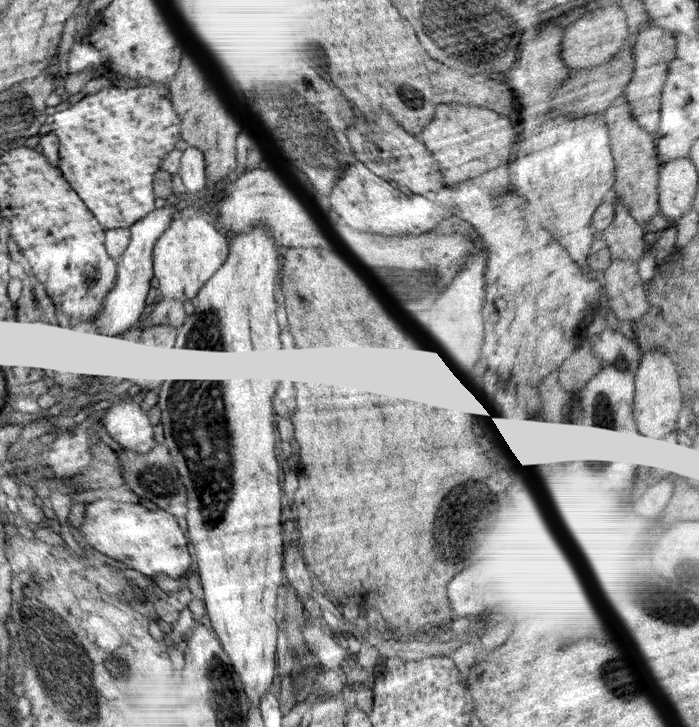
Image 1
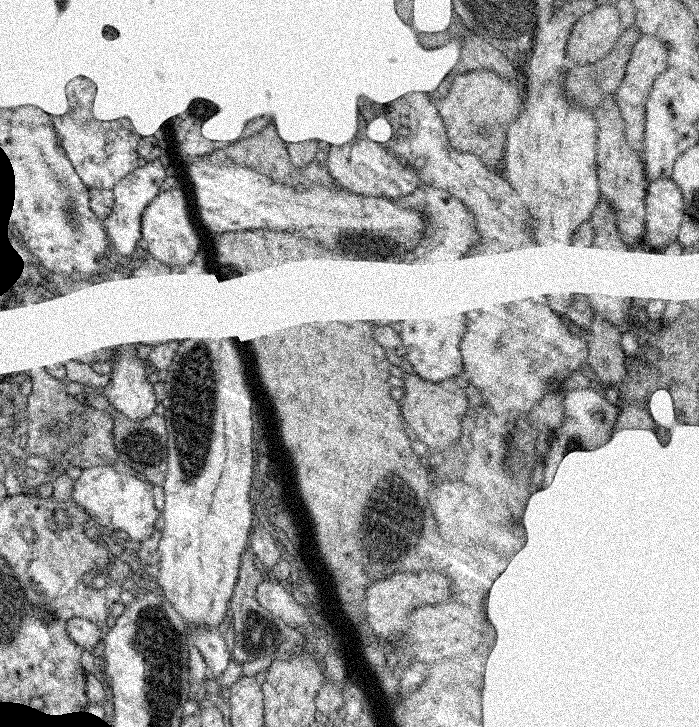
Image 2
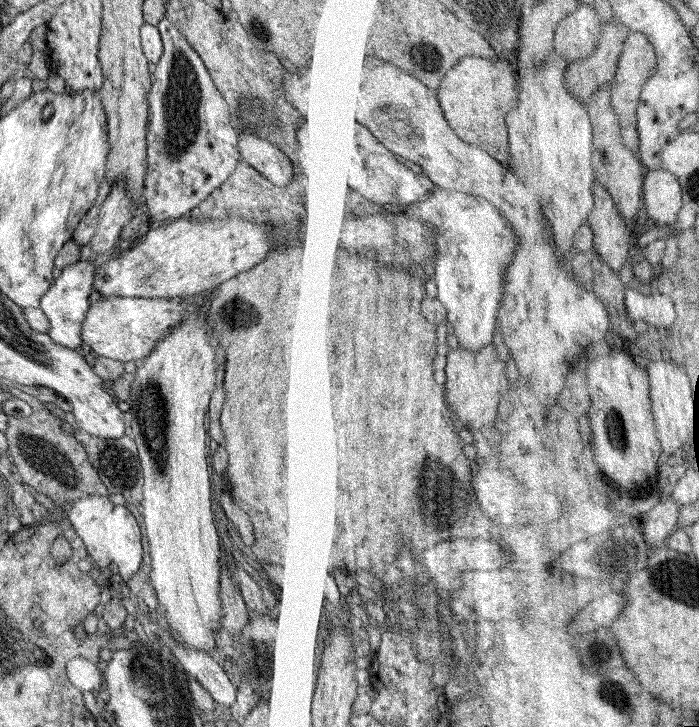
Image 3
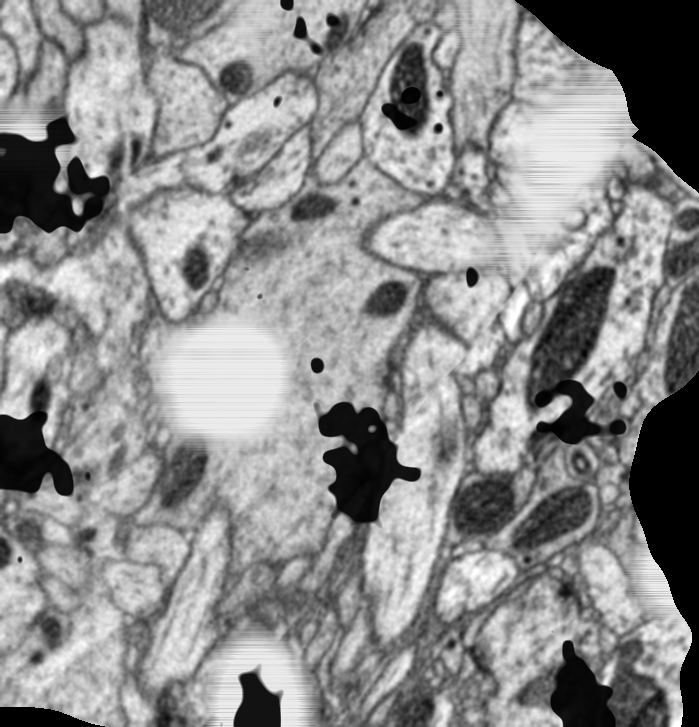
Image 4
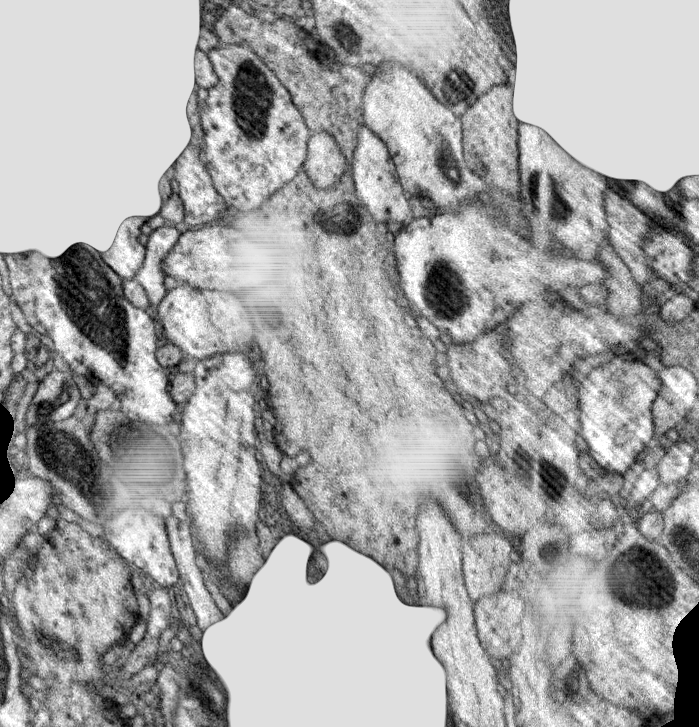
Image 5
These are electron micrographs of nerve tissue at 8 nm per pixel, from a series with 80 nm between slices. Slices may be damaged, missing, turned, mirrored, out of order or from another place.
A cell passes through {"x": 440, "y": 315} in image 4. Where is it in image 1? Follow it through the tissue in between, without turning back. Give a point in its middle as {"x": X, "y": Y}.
{"x": 188, "y": 252}

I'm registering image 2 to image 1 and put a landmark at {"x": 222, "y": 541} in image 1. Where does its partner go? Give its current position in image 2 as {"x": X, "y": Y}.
{"x": 186, "y": 506}

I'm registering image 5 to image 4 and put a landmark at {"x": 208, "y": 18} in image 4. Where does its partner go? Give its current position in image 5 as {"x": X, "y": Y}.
{"x": 490, "y": 36}

